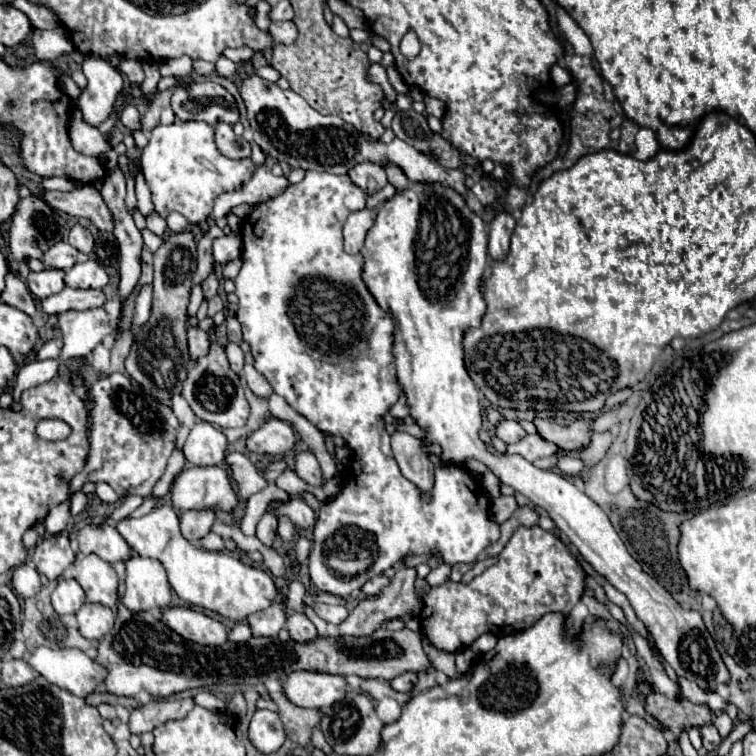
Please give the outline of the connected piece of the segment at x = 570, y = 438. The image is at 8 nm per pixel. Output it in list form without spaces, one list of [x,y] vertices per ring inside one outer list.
[[[535,418],[535,426],[545,440],[553,442],[563,450],[577,450],[579,446],[591,442],[591,424],[587,424],[585,420],[577,420],[573,422],[573,426],[559,426],[551,418],[549,420]]]

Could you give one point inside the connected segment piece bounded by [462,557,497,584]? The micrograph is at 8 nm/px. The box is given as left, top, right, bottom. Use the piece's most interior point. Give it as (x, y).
(480, 566)

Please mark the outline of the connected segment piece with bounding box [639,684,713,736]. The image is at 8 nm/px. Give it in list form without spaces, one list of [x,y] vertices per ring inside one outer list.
[[[641,684],[639,690],[647,694],[647,712],[653,714],[665,728],[669,728],[677,736],[681,728],[701,728],[705,724],[711,724],[713,720],[709,706],[691,704],[685,698],[667,698],[659,692],[649,690],[647,684]]]

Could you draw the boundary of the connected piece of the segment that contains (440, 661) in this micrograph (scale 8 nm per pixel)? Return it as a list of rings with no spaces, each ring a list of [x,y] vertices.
[[[423,636],[423,650],[427,654],[427,658],[431,660],[431,664],[445,672],[449,678],[457,678],[457,670],[455,670],[455,656],[453,654],[447,654],[447,652],[441,652],[441,650],[435,650],[435,646],[431,646],[431,642],[427,642],[427,638]]]

